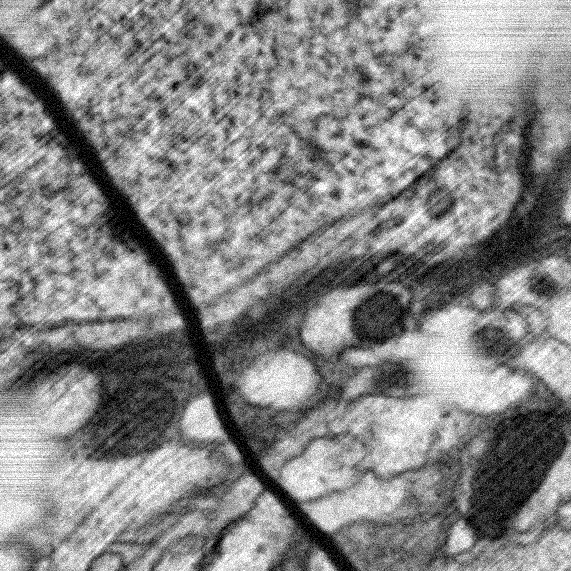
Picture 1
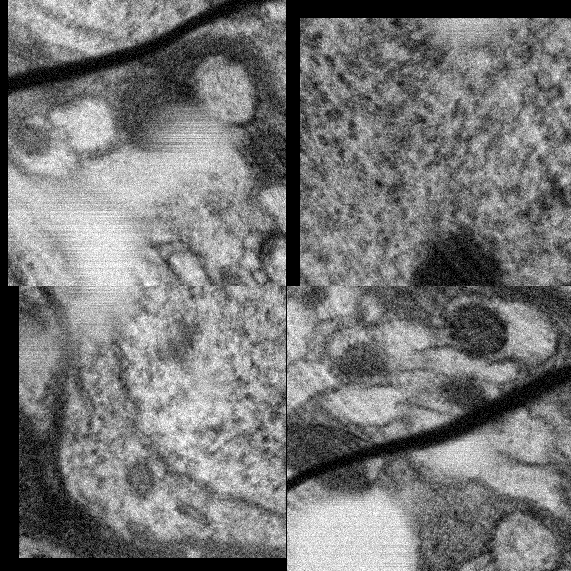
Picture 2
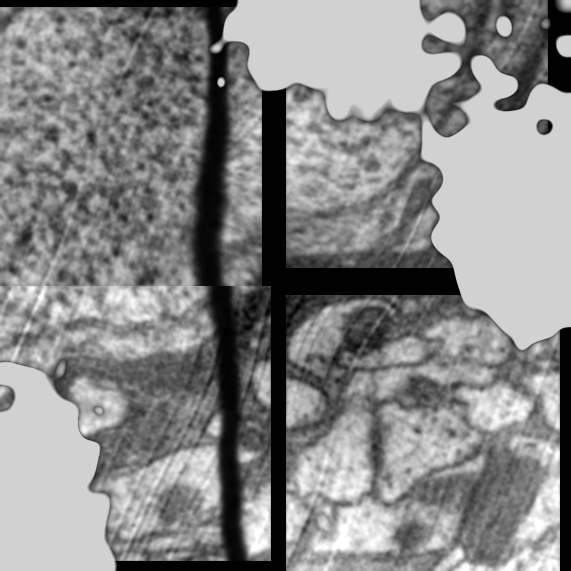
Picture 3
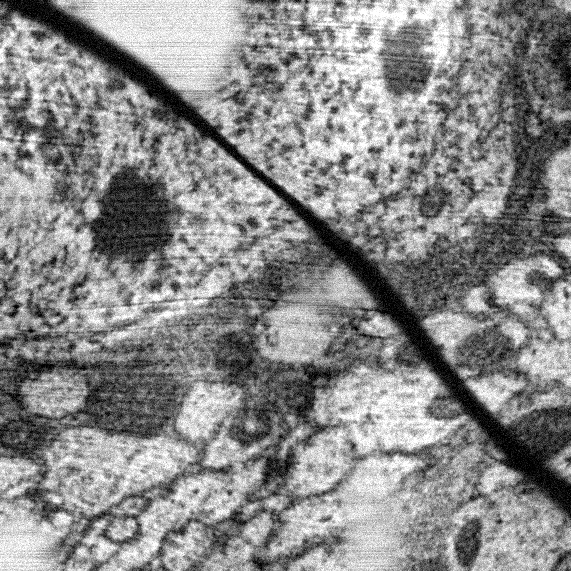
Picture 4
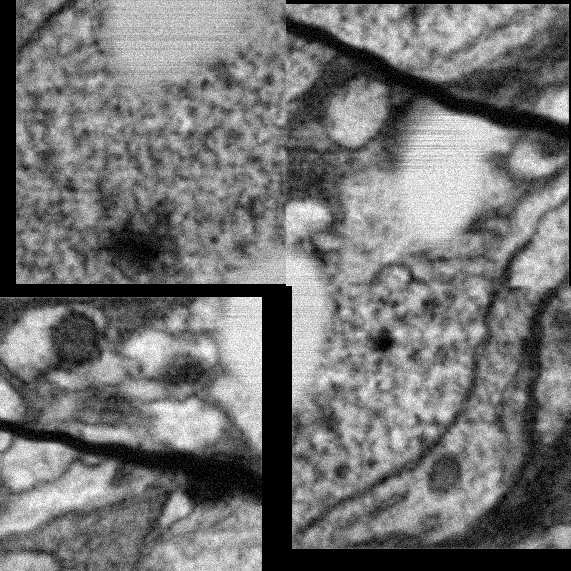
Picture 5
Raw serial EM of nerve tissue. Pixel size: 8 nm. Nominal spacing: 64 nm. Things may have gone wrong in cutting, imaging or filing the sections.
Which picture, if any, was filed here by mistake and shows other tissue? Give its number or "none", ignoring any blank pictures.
none

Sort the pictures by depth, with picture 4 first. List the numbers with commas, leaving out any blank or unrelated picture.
4, 2, 1, 5, 3

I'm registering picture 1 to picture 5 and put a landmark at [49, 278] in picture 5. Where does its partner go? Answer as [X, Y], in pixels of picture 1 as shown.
[44, 253]

